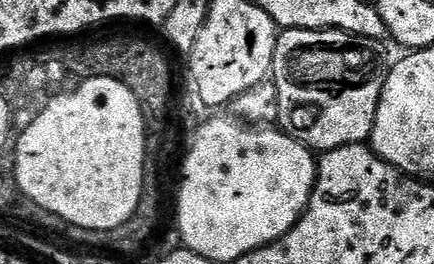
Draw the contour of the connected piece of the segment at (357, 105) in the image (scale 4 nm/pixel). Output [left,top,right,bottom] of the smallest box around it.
[272,27,391,153]

